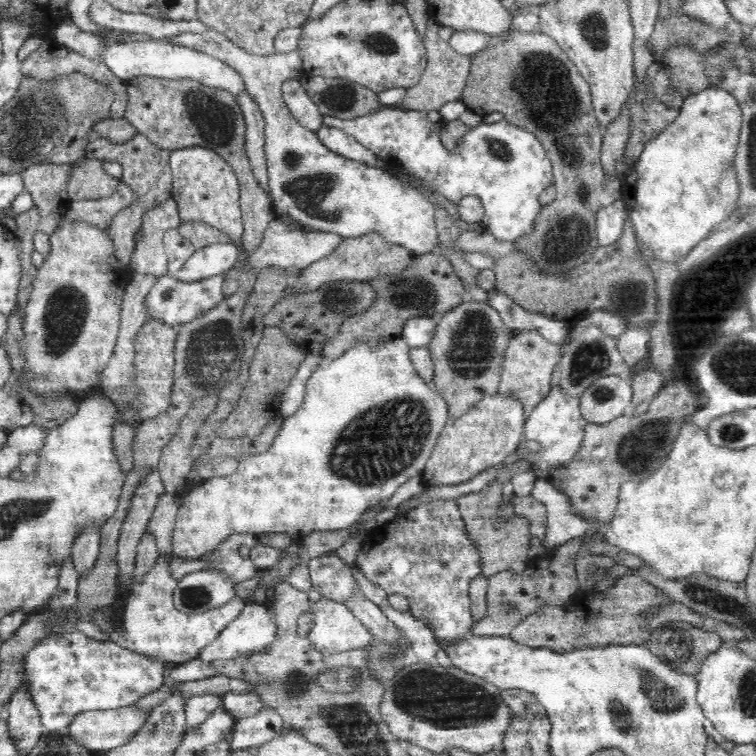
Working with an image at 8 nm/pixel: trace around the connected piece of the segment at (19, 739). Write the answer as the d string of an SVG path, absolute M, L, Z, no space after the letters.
M21 682L20 688L12 694L8 702L9 721L7 722L10 737L14 739L14 747L20 753L29 753L37 746L45 728L41 723L41 714L35 702L29 696L27 684Z

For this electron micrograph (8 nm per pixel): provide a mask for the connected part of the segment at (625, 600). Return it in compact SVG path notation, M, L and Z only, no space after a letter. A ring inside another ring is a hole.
M630 574L619 578L615 585L605 593L596 593L594 590L577 591L577 593L570 597L566 602L561 605L542 605L534 612L530 613L526 618L520 622L518 626L511 630L510 638L518 644L531 646L532 648L548 648L554 652L568 652L568 650L576 650L576 648L602 648L602 646L614 646L614 644L624 644L629 646L642 647L650 642L652 632L665 623L671 623L674 620L688 622L704 629L705 631L712 631L721 636L721 640L725 645L733 645L739 640L746 639L745 634L741 628L732 626L726 621L719 621L715 618L710 618L703 614L688 608L681 602L676 602L672 598L668 599L662 589L648 583L644 579Z

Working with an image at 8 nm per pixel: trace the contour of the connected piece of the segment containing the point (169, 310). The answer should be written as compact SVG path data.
M230 272L216 274L216 276L200 282L181 282L178 278L170 275L160 277L158 282L154 284L154 288L146 296L146 302L144 302L144 307L148 311L148 319L162 321L164 325L170 325L170 327L193 322L225 300L222 285L229 276Z

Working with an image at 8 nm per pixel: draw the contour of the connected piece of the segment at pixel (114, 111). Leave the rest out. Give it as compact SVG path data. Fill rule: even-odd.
M54 37L52 39L42 39L43 43L36 51L21 62L22 76L33 76L38 80L56 80L56 78L66 76L66 74L81 72L82 74L89 76L92 80L104 82L106 86L109 86L113 90L115 98L114 102L111 104L111 111L109 112L108 117L114 119L123 118L128 102L127 85L125 84L125 81L118 78L108 66L105 65L102 59L86 59L84 56L74 52L74 50L70 50L63 44L60 44Z

